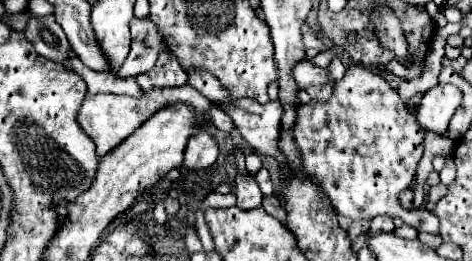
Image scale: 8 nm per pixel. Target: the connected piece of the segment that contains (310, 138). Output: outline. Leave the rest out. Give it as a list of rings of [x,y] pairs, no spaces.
[[[351,66],[343,80],[333,86],[333,96],[327,102],[311,100],[309,104],[301,104],[293,134],[303,156],[303,172],[319,180],[319,186],[341,216],[351,220],[371,220],[381,214],[399,216],[419,232],[439,234],[435,214],[405,210],[397,200],[415,178],[417,162],[423,156],[425,132],[377,70]]]

